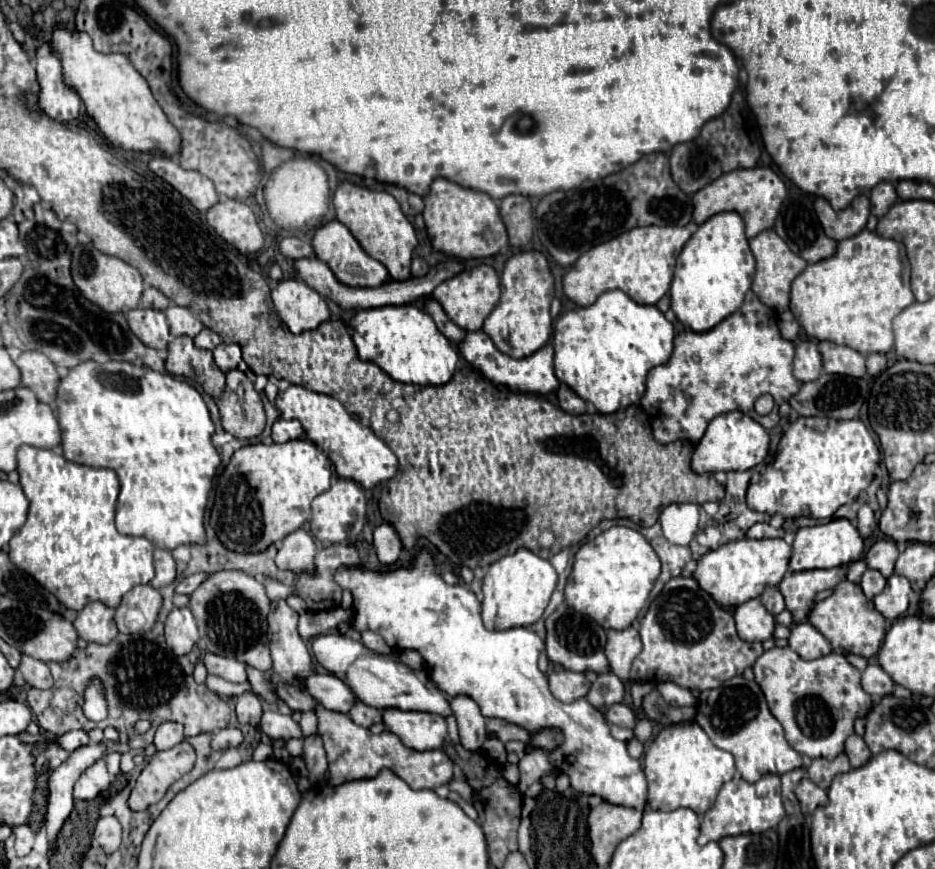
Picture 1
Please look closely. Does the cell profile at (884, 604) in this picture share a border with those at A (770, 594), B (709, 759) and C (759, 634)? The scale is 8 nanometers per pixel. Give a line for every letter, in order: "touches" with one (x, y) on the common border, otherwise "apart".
A: apart
B: apart
C: apart

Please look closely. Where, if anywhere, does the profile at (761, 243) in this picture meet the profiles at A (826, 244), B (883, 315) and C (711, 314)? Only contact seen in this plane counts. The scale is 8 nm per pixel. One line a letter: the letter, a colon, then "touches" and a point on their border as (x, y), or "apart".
A: touches (787, 246)
B: touches (791, 284)
C: touches (754, 262)

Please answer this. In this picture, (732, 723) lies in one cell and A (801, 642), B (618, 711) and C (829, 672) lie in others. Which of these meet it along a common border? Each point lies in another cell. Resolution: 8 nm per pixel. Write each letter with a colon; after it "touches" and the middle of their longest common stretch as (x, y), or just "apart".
A: apart
B: apart
C: touches (777, 720)

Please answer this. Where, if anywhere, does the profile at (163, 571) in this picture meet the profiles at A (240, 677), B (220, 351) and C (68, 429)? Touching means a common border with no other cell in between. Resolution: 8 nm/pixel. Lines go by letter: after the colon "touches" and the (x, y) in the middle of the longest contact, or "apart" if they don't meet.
A: apart
B: apart
C: touches (163, 547)

